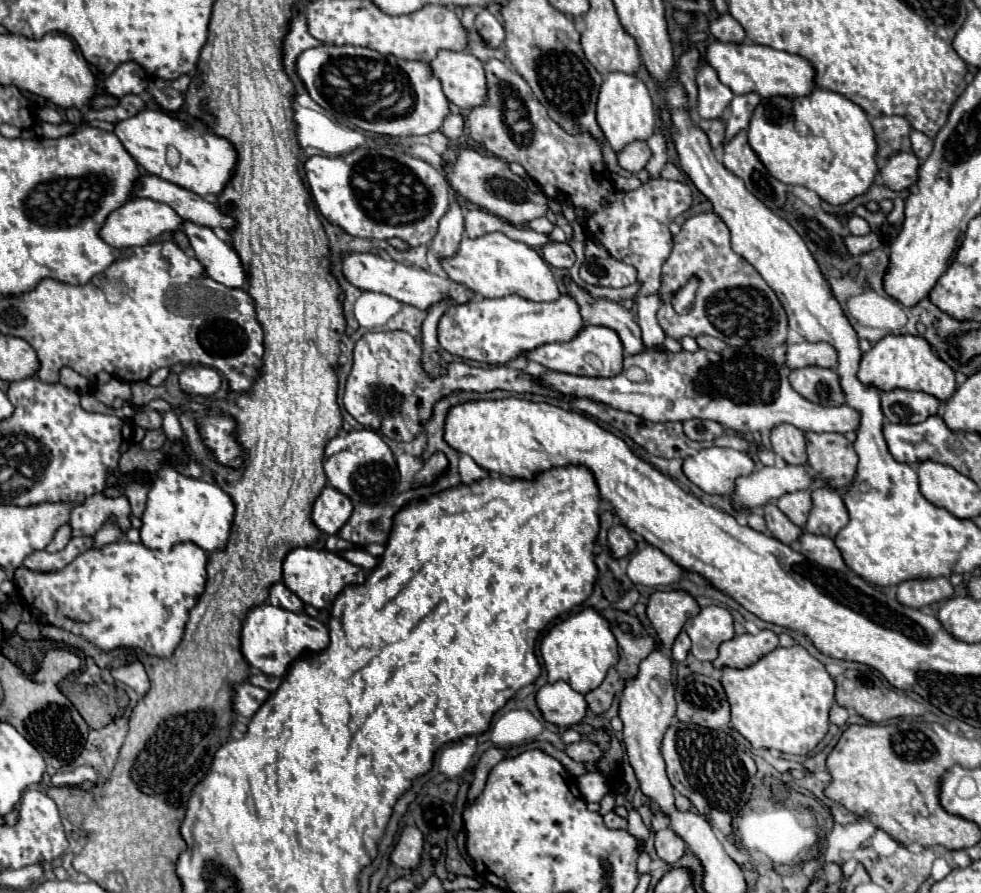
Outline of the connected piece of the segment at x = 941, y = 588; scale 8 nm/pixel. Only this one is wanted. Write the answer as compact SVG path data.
M934 577L934 579L908 579L902 581L896 589L896 599L902 605L920 609L930 603L944 601L952 597L954 587L946 577Z

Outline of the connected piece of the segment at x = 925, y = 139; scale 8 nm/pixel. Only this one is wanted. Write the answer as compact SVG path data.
M912 131L910 139L912 139L912 151L914 151L914 155L916 155L920 161L924 161L924 159L930 155L930 151L932 151L934 141L932 141L928 135L920 133L920 131Z

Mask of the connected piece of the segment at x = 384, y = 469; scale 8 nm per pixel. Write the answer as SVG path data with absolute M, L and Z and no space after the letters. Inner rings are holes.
M372 429L350 431L346 435L336 435L324 453L324 471L334 489L344 493L352 503L378 505L386 501L400 485L400 473L396 467L396 459L390 447L382 441L382 437Z

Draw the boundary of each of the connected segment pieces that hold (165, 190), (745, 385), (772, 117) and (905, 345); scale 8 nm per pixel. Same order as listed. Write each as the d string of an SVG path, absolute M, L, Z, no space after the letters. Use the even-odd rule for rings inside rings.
M144 175L140 177L140 181L136 183L134 189L136 197L148 197L160 203L170 205L184 221L202 225L202 227L222 227L226 231L234 231L236 227L236 219L232 215L226 215L216 203L210 203L206 199L202 199L200 195L178 187L174 183L162 181L154 175Z
M726 347L720 353L698 349L694 353L670 353L670 351L650 351L640 355L626 355L624 369L638 365L650 373L646 383L630 383L624 373L602 379L602 377L578 377L566 373L544 373L540 383L560 391L562 395L588 397L606 403L614 409L634 413L648 421L688 421L688 419L710 419L718 421L726 429L738 433L770 431L774 425L792 423L802 431L828 431L828 433L848 433L858 431L860 413L850 405L822 407L810 403L798 395L792 385L788 385L788 367L774 351L750 349L750 347Z
M816 87L806 97L762 99L750 119L748 143L770 175L786 185L812 189L830 205L844 205L868 193L878 175L878 143L866 111L828 89Z
M886 335L882 337L868 353L862 355L858 379L862 385L876 387L878 391L892 391L892 389L908 389L908 391L922 391L934 395L940 401L946 401L954 389L956 379L954 371L932 353L932 347L926 339L916 335Z

